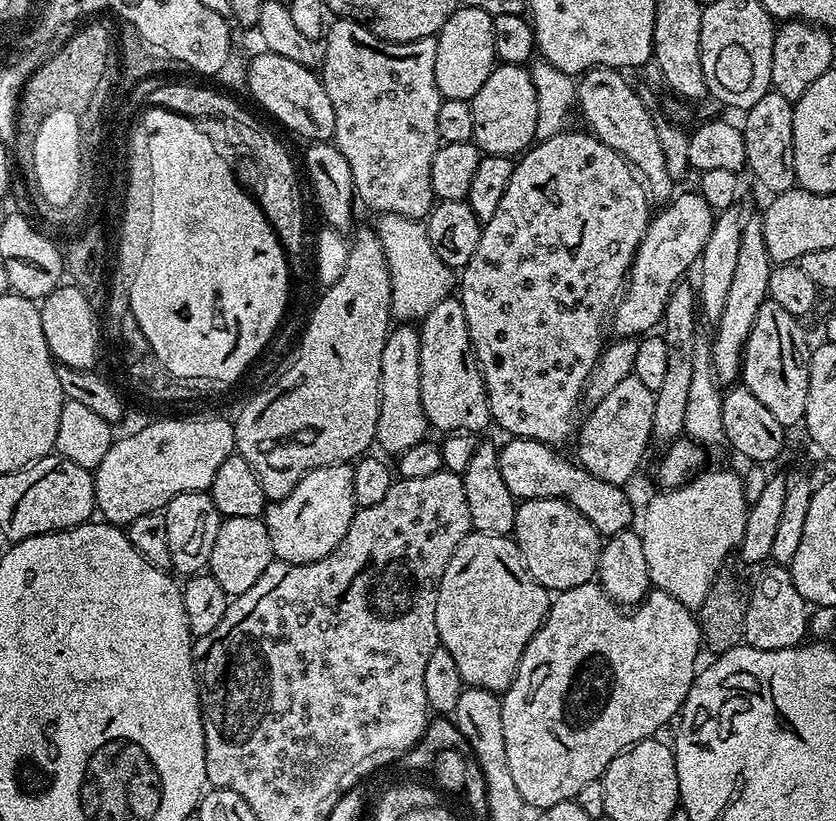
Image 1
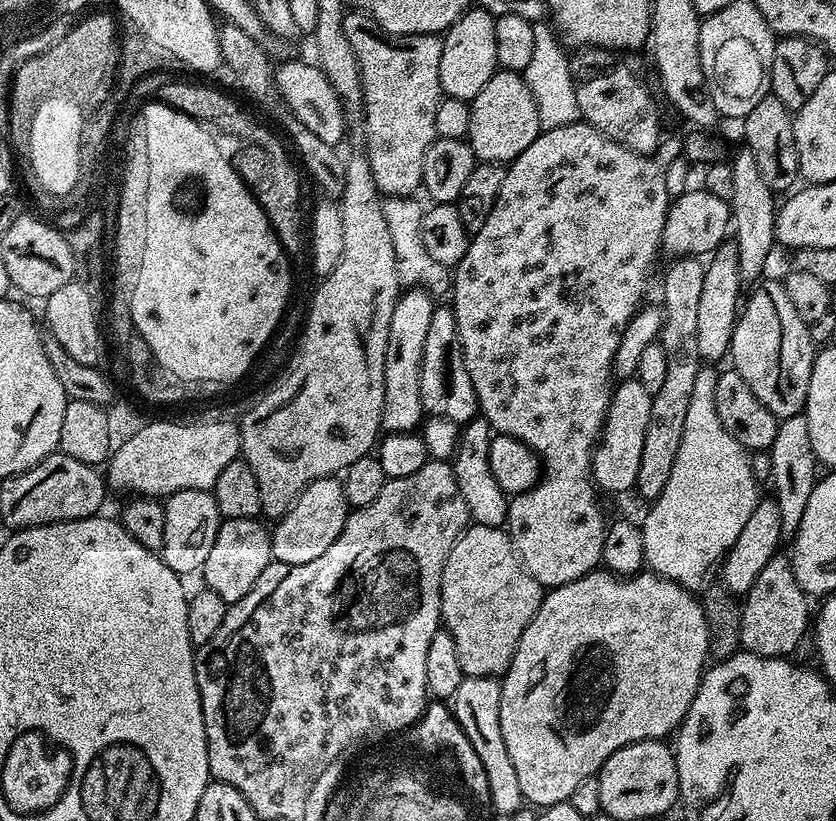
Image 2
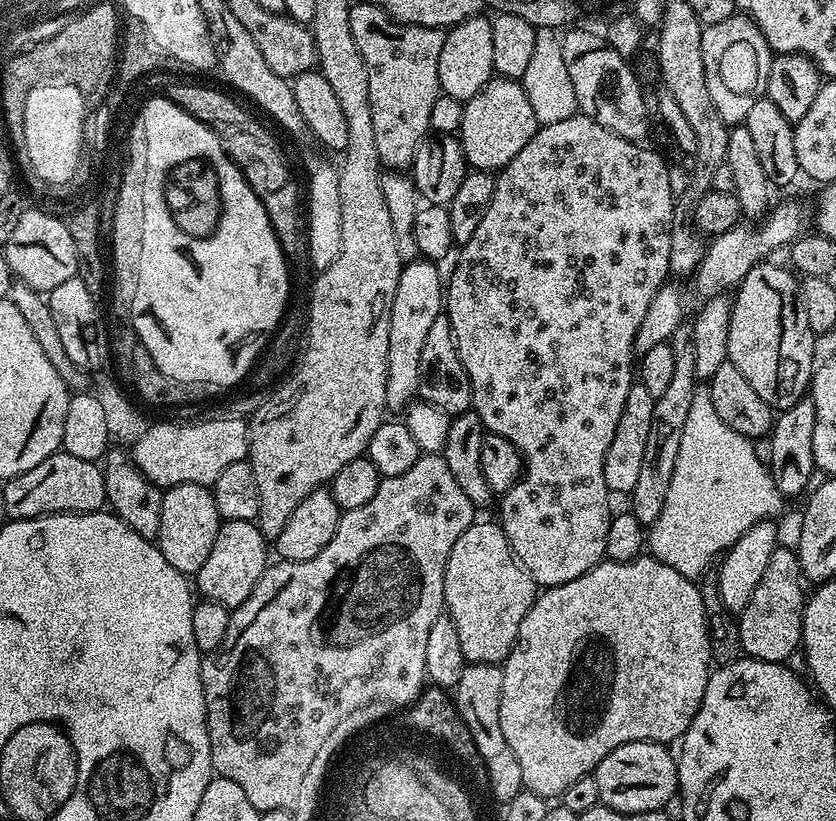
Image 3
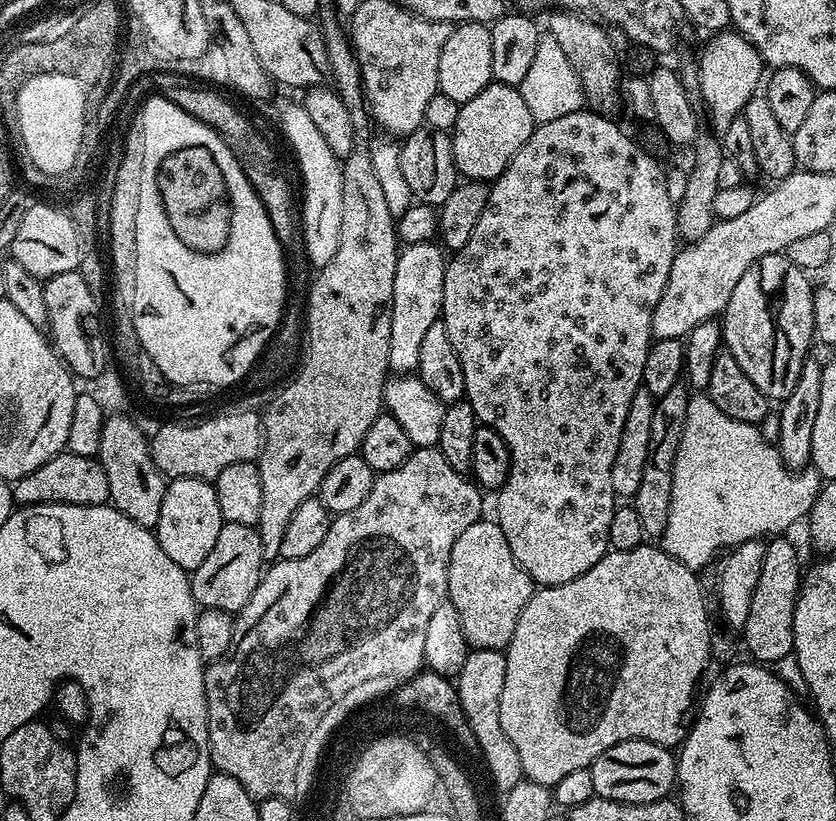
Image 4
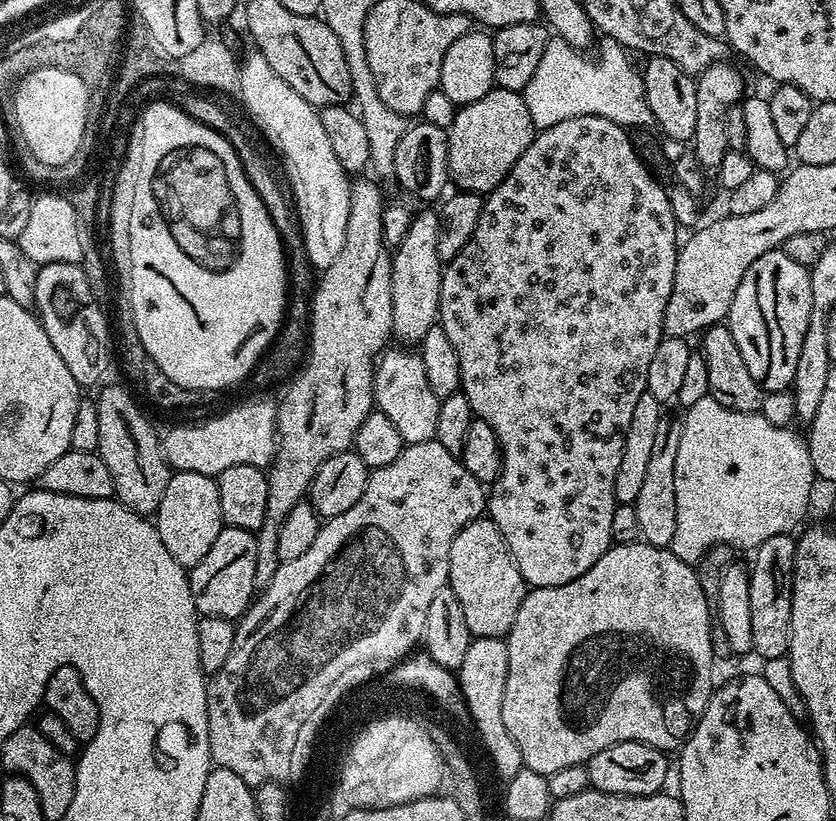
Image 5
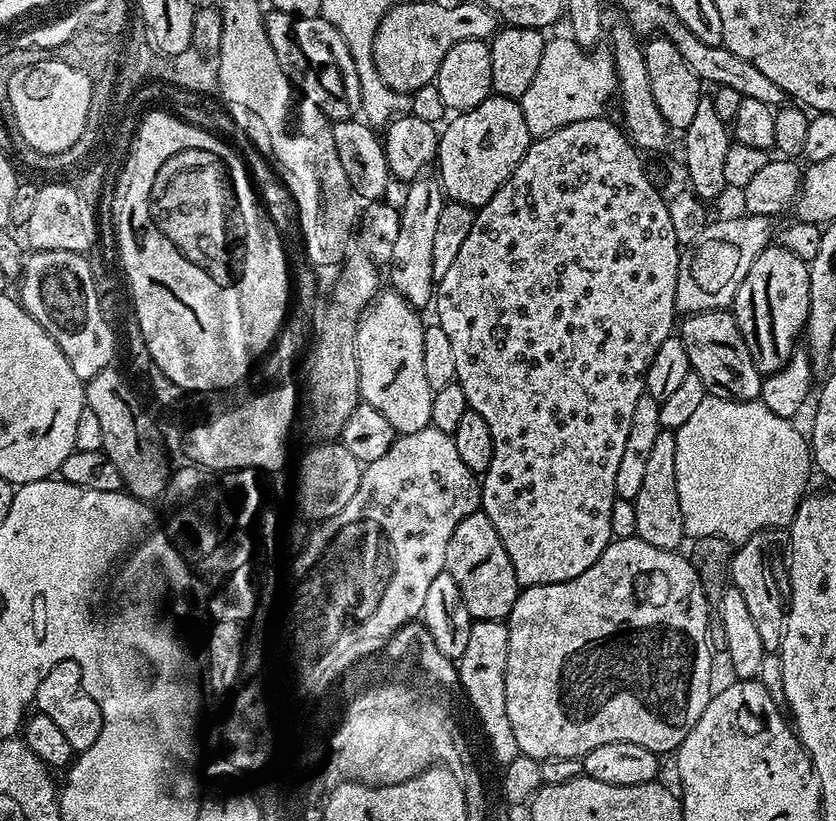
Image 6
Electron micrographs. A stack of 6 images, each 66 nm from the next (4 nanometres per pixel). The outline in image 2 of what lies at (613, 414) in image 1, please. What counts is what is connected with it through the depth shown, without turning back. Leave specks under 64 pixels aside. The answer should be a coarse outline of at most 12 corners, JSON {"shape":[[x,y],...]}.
{"shape":[[615,385],[592,451],[597,489],[635,489],[652,393]]}

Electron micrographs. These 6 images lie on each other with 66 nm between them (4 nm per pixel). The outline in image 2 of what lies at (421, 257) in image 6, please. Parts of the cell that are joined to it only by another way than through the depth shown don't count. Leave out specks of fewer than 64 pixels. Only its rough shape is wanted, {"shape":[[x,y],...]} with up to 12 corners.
{"shape":[[401,291],[390,314],[381,429],[416,432],[433,297]]}

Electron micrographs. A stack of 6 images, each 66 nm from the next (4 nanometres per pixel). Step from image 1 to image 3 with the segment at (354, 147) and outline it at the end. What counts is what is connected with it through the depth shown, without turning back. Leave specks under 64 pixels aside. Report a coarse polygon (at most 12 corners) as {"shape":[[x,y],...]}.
{"shape":[[353,3],[380,163],[411,165],[445,29]]}

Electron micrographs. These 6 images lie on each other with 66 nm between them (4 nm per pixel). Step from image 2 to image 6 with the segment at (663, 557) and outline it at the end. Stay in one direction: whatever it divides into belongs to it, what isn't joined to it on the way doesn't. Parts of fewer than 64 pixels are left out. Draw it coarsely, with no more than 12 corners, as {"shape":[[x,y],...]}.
{"shape":[[705,395],[675,429],[689,537],[791,525],[810,440]]}

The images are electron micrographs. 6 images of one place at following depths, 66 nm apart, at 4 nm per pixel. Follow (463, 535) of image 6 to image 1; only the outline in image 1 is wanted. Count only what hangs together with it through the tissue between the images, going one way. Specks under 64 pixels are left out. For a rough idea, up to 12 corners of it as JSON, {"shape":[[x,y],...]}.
{"shape":[[471,531],[438,586],[439,647],[503,694],[550,593],[511,535]]}

